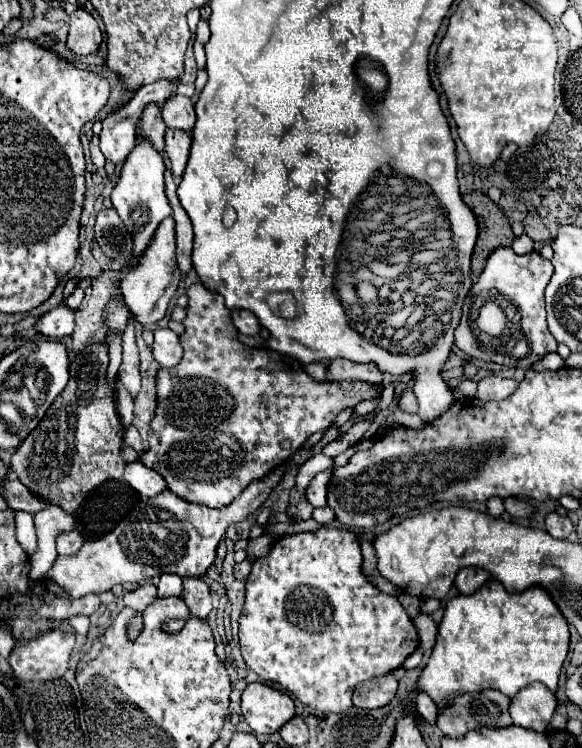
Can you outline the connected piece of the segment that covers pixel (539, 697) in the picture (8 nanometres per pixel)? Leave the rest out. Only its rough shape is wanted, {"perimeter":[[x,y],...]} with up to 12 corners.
{"perimeter":[[544,684],[512,698],[516,726],[544,732],[558,702]]}

